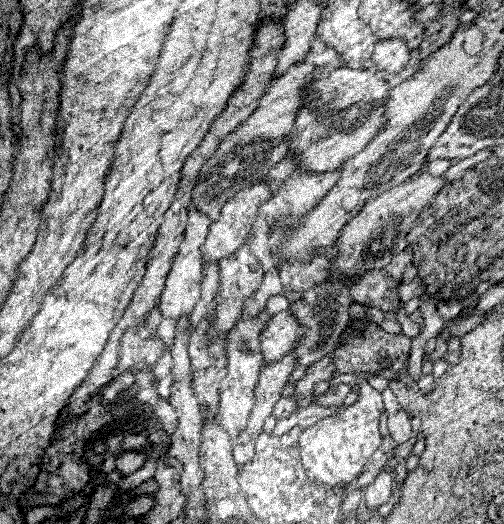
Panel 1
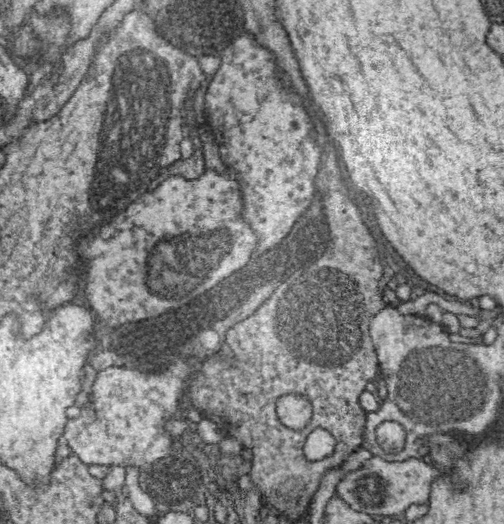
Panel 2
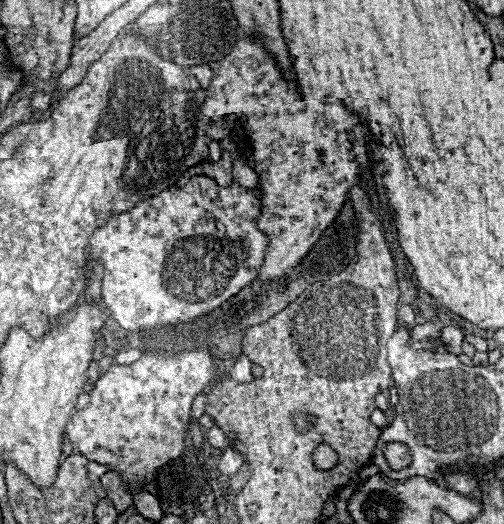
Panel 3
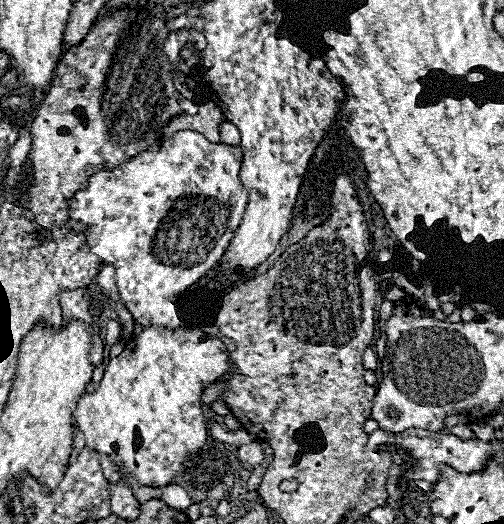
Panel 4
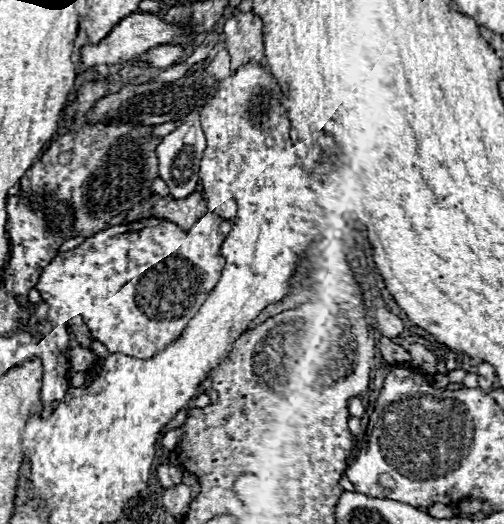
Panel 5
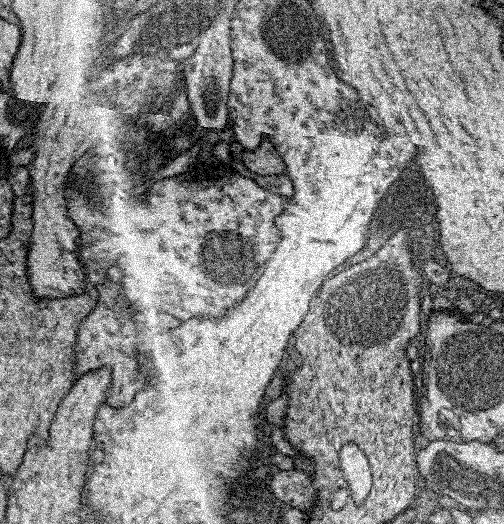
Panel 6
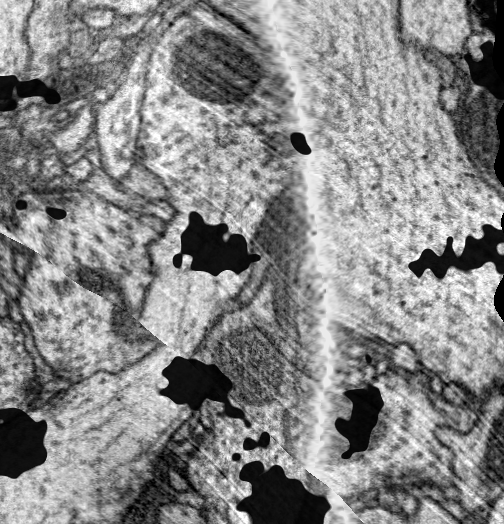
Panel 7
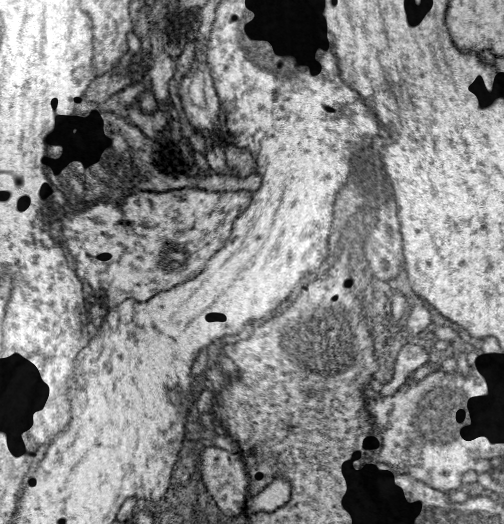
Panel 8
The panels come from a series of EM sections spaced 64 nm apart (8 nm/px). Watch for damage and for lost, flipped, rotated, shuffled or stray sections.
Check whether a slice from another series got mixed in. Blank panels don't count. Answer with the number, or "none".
1

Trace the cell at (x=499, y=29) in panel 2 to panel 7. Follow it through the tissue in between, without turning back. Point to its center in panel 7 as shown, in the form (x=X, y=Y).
(x=450, y=97)

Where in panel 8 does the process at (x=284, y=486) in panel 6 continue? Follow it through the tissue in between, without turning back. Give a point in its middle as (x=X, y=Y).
(x=225, y=474)

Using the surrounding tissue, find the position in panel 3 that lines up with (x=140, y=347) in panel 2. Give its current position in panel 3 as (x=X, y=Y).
(x=154, y=346)

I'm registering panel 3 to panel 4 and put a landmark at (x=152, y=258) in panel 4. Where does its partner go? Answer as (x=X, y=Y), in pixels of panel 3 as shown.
(x=164, y=292)

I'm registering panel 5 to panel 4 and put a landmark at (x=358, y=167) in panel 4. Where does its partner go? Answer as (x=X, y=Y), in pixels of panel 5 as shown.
(x=359, y=243)

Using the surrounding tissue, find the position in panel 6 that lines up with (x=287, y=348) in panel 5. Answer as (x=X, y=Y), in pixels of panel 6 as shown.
(x=349, y=299)

